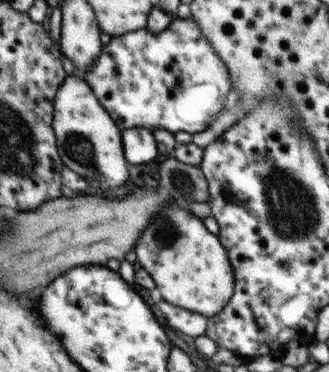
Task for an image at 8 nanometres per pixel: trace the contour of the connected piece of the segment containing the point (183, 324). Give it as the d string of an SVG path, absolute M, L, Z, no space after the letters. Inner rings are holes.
M159 301L157 303L161 313L165 315L165 319L169 321L169 325L185 335L189 335L191 340L205 335L207 329L207 320L208 318L200 313L195 313L193 311L185 311L185 309L177 309L165 301Z

